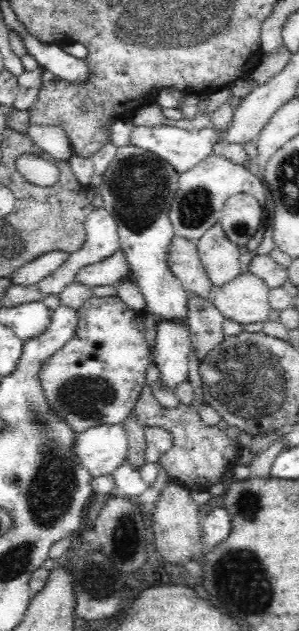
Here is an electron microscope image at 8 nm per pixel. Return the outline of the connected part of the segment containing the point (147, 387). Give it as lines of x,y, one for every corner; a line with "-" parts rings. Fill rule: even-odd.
151,363
140,396
134,405
136,420
143,426
161,427
173,436
173,445
167,449
166,455
157,461
170,479
175,477
176,481
180,481
190,492
207,492
214,485
223,483
227,472
233,471
241,457
243,446
216,425
205,425
197,407
192,404
179,403
178,406
171,408
162,406
151,394
151,387
159,377
159,368

